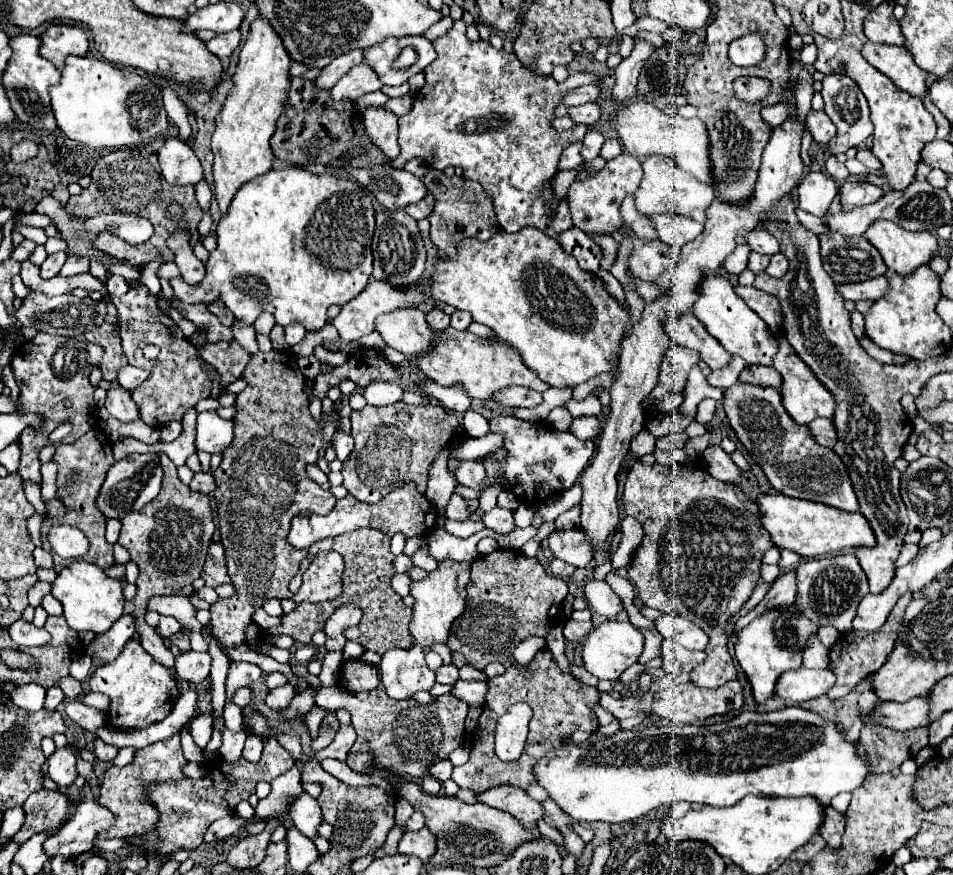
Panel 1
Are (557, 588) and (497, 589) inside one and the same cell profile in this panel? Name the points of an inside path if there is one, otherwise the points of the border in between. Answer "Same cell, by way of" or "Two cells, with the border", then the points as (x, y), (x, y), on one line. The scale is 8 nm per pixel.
Same cell, by way of (526, 590)

